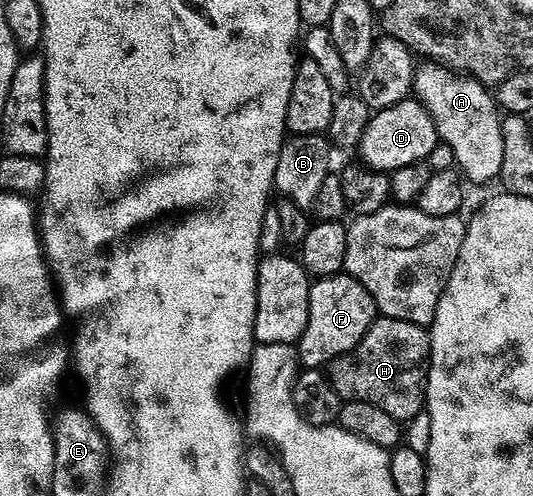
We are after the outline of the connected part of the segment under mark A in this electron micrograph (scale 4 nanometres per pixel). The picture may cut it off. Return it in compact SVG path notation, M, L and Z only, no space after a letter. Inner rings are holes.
M424 60L415 67L412 90L430 112L436 125L437 139L454 152L461 175L469 183L499 179L502 168L502 114L489 87L442 62Z

